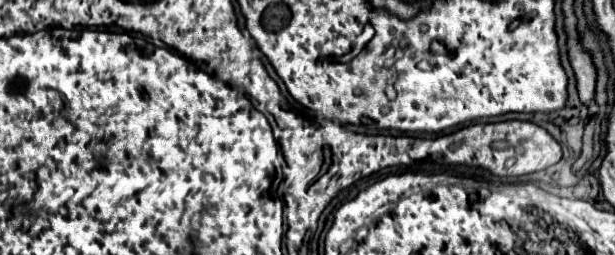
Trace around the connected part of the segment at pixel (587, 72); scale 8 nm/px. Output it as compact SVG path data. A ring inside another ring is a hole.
M567 19L565 21L567 55L569 55L569 63L571 63L573 73L575 73L575 79L577 79L579 99L581 99L583 105L587 105L595 97L595 67L593 67L591 57L581 51L579 37L577 37L573 25L575 25L575 19Z

